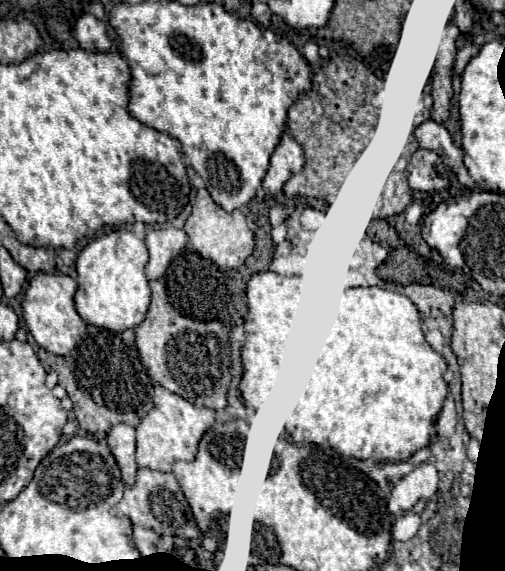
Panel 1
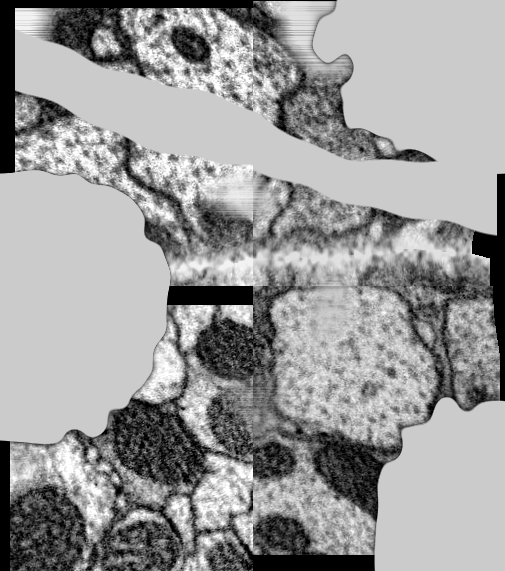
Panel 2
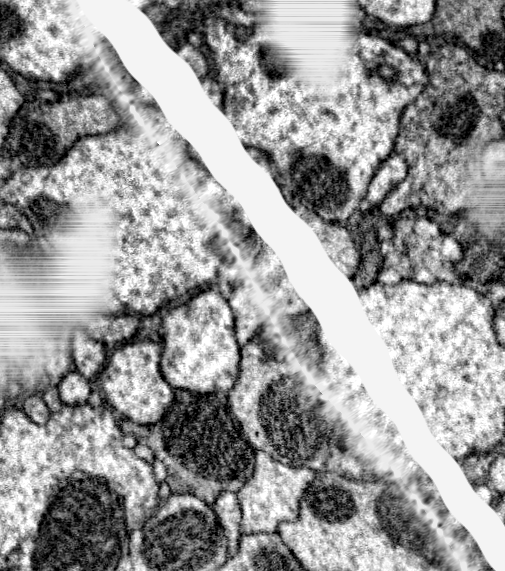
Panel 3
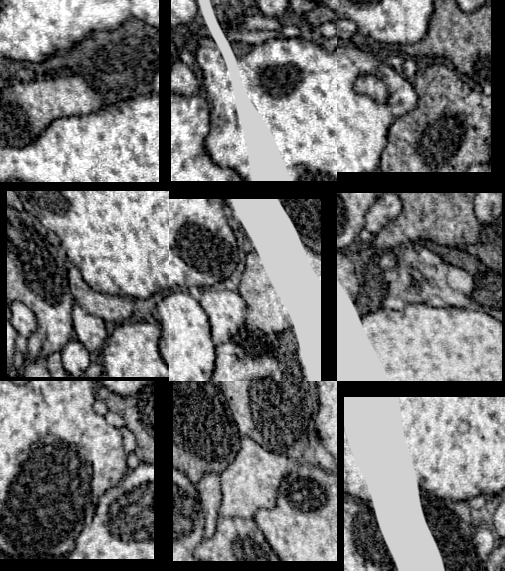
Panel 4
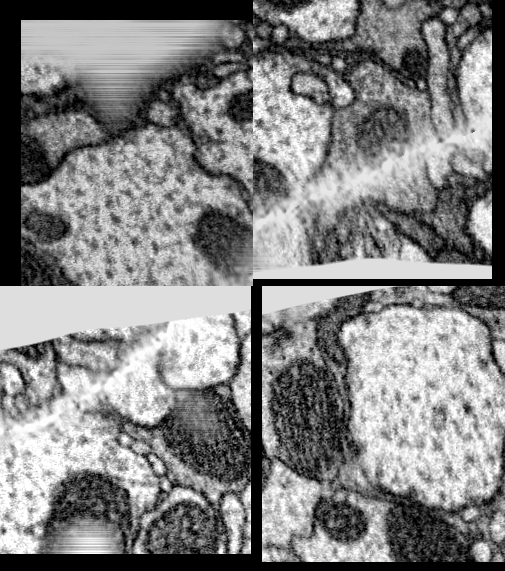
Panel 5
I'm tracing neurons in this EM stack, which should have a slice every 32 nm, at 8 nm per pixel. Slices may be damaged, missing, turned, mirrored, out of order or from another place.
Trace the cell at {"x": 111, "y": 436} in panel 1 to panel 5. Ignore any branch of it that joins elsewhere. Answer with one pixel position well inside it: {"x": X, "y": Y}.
{"x": 232, "y": 514}

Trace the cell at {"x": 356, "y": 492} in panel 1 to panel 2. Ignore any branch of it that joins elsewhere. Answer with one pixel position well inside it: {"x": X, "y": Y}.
{"x": 305, "y": 496}

